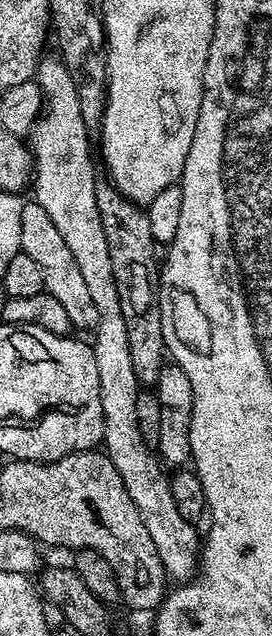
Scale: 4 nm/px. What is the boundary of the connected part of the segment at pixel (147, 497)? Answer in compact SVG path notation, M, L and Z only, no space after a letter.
M42 57L37 65L35 81L41 87L43 109L41 117L33 125L31 131L31 149L33 152L33 176L31 179L32 197L38 206L51 216L51 224L59 228L59 236L63 236L63 244L71 252L75 264L79 268L81 285L87 295L87 301L93 305L93 314L97 318L97 331L91 337L93 354L99 364L99 388L103 400L103 420L105 421L105 437L103 452L115 464L115 472L123 476L123 488L127 488L127 496L139 508L139 516L143 516L143 524L147 532L151 532L151 540L155 540L155 548L159 560L163 560L166 575L173 574L177 580L189 580L194 577L199 566L199 555L203 545L202 535L197 535L198 527L179 516L179 508L175 508L175 500L169 487L170 475L163 469L163 463L155 453L154 447L143 440L143 432L139 428L139 416L135 413L135 400L139 393L139 383L135 376L135 367L131 365L131 351L127 345L127 327L123 320L123 311L119 305L119 292L115 288L115 272L111 272L111 252L107 252L107 236L103 236L103 220L99 216L99 204L95 196L95 188L99 181L97 170L93 167L93 150L89 147L91 132L83 124L83 112L79 112L79 96L75 92L75 80L71 80L71 72L61 63L60 57Z

